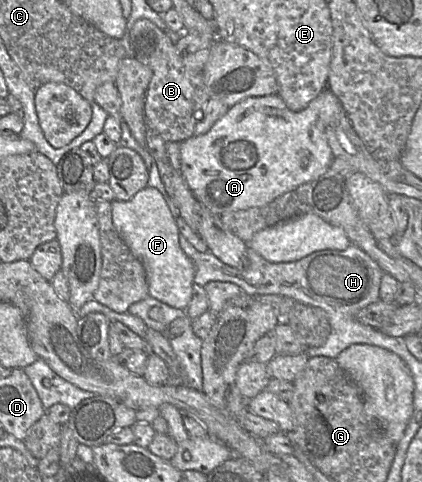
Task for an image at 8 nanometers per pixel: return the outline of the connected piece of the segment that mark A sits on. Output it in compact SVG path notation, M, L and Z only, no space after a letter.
M328 87L301 111L290 110L278 94L249 97L230 107L207 133L180 143L180 172L197 200L218 216L261 207L328 170L333 155L326 128L339 126L346 118L342 103Z

